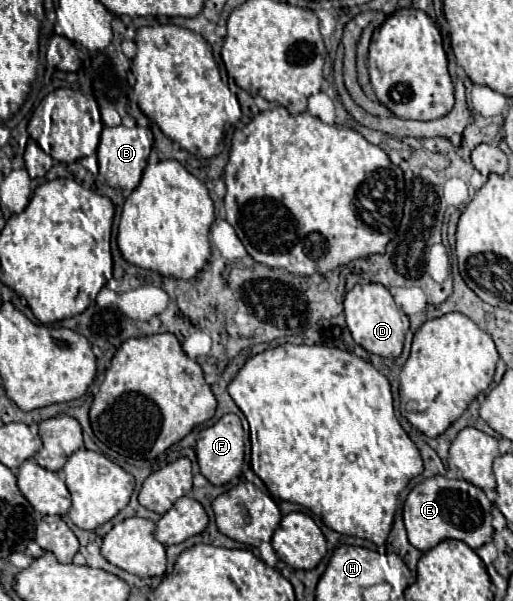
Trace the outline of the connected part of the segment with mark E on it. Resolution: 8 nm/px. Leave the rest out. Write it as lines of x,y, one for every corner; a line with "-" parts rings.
425,479
423,483
411,489
403,505
403,519
409,543
419,551
427,551
445,539
457,539
467,543
471,549
477,549
493,537
491,507
493,503
487,499
487,495
479,487
467,483
465,479

